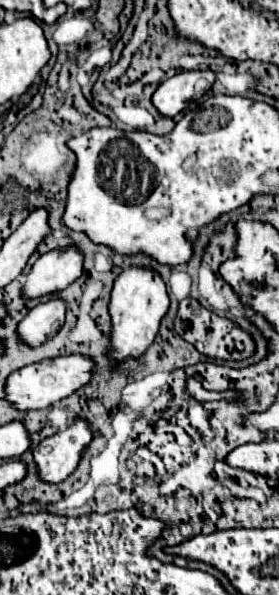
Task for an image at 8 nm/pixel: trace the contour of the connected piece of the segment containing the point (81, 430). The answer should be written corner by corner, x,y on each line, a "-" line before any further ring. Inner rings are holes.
76,420
70,428
44,438
32,448
36,474
46,484
64,482
78,466
80,454
92,440
88,422

